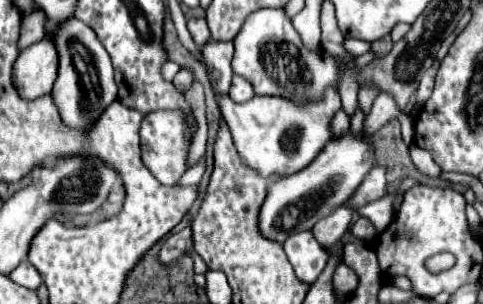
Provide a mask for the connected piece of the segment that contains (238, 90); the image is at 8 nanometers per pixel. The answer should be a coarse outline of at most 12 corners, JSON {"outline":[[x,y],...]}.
{"outline":[[233,76],[229,94],[235,102],[255,96],[251,84]]}

